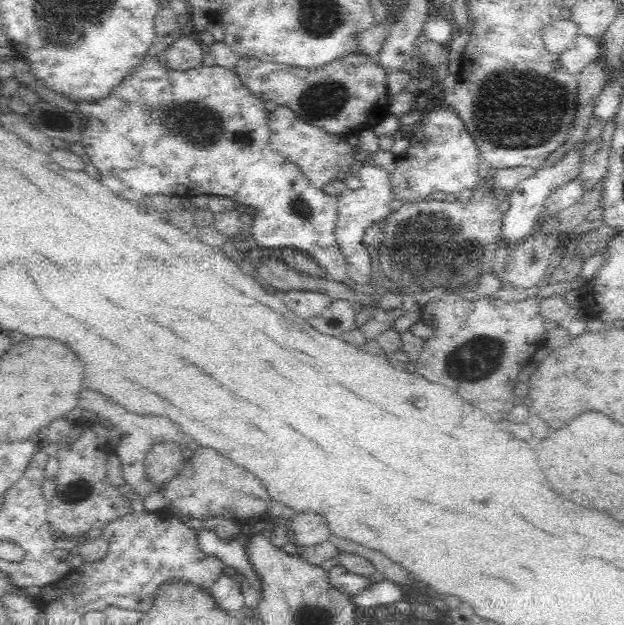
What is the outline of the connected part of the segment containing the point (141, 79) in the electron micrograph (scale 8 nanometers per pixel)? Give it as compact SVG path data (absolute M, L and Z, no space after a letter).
M147 56L102 102L97 104L78 104L77 109L86 124L85 129L80 135L81 145L85 148L85 158L93 163L97 171L101 172L101 178L99 180L103 180L105 185L109 186L117 196L127 198L127 200L139 200L139 198L143 198L143 194L161 194L187 198L199 196L199 194L229 196L229 198L236 200L238 204L243 204L246 207L249 206L254 211L254 222L250 227L249 234L251 234L259 248L263 250L281 250L287 248L299 250L309 256L326 272L327 280L334 280L341 283L341 280L345 280L348 277L346 273L347 263L336 242L335 229L338 219L337 196L328 195L323 189L311 185L311 182L301 173L301 170L295 163L289 162L287 159L279 156L278 152L274 150L268 126L270 114L266 110L265 103L255 98L255 95L249 93L249 89L240 81L236 71L231 71L217 65L207 66L204 64L191 70L171 70L163 66L157 58Z

